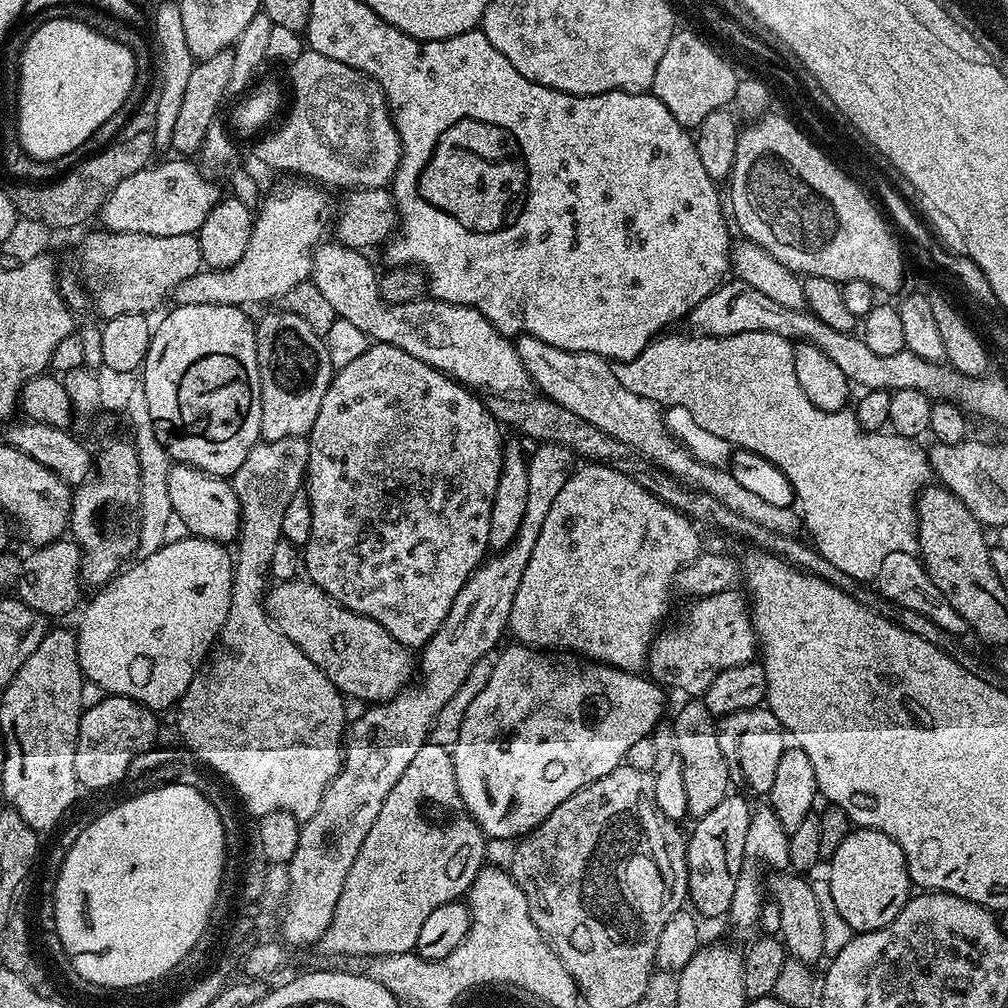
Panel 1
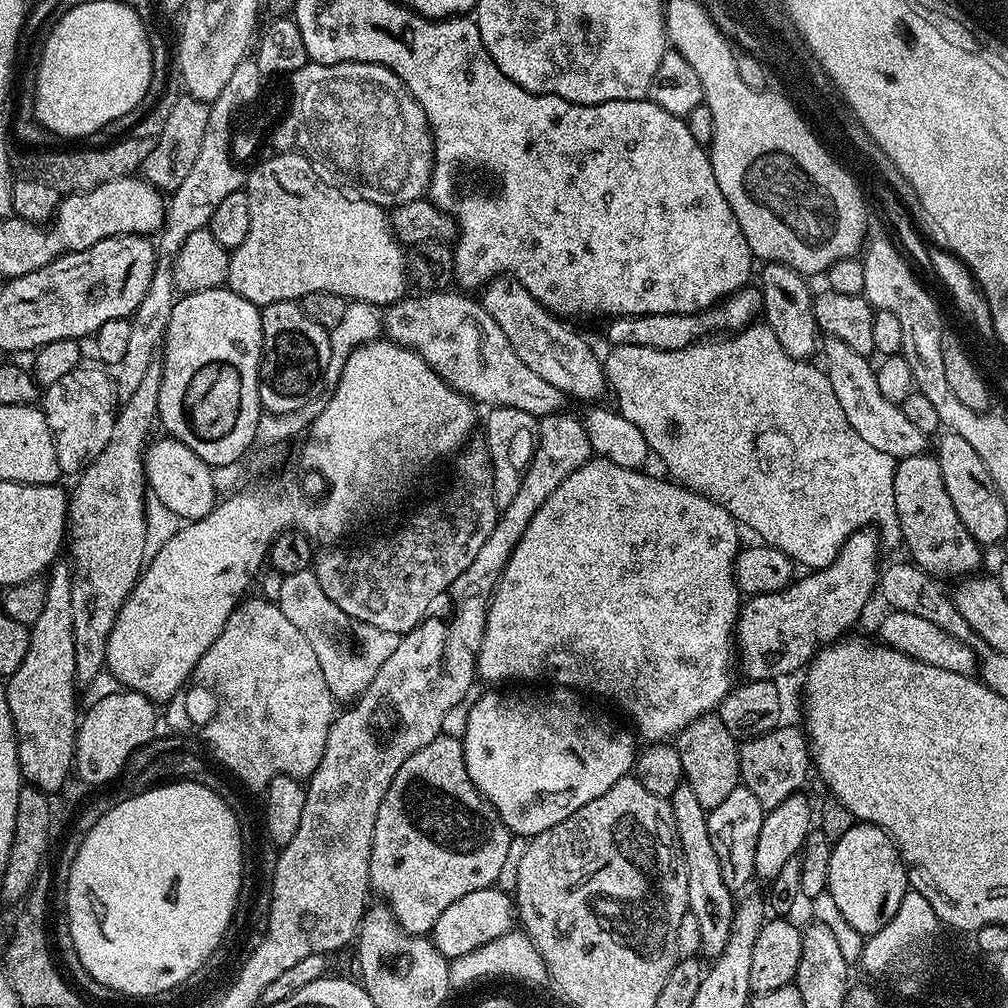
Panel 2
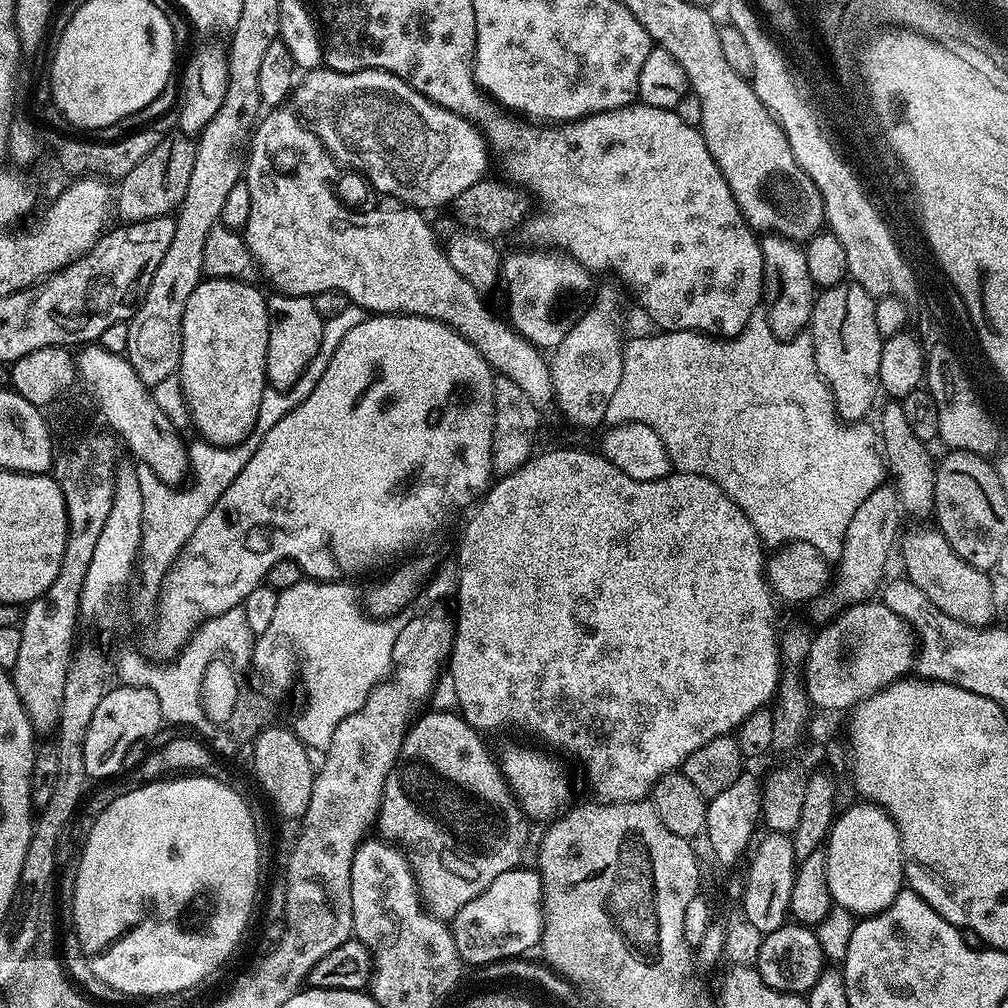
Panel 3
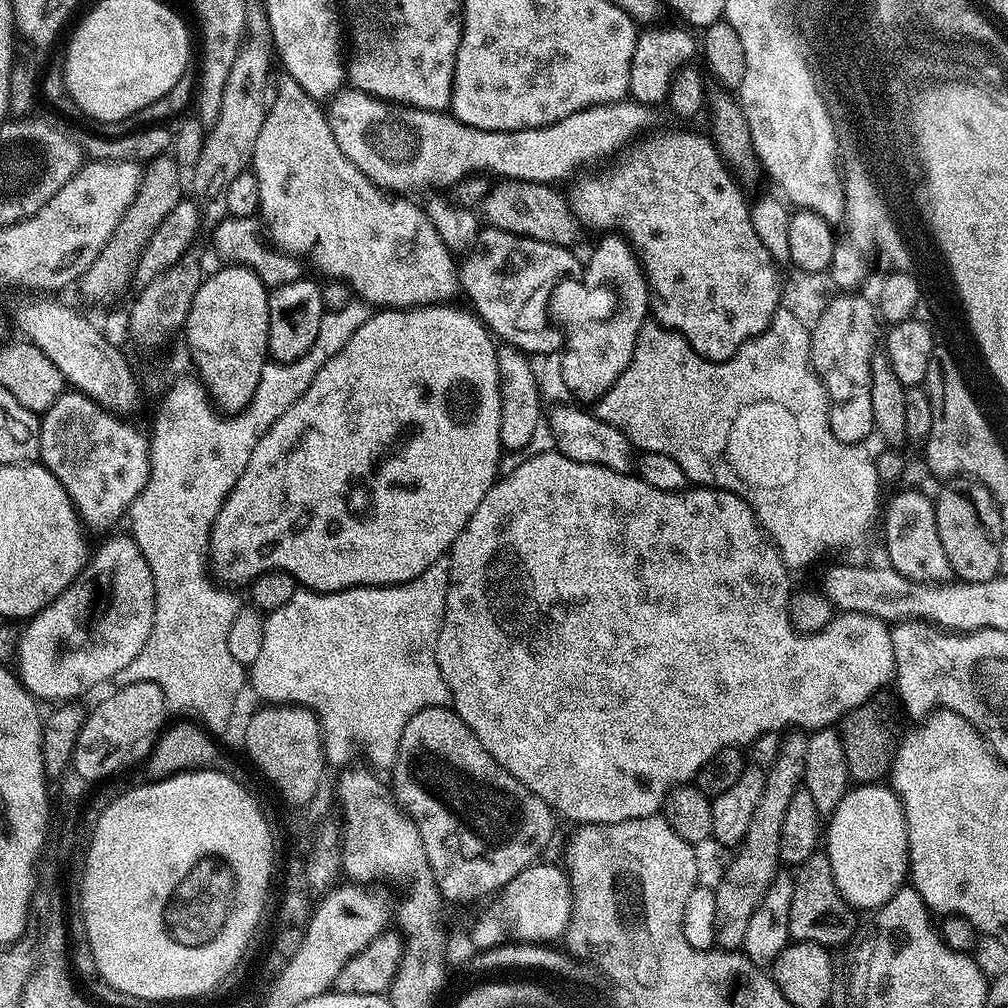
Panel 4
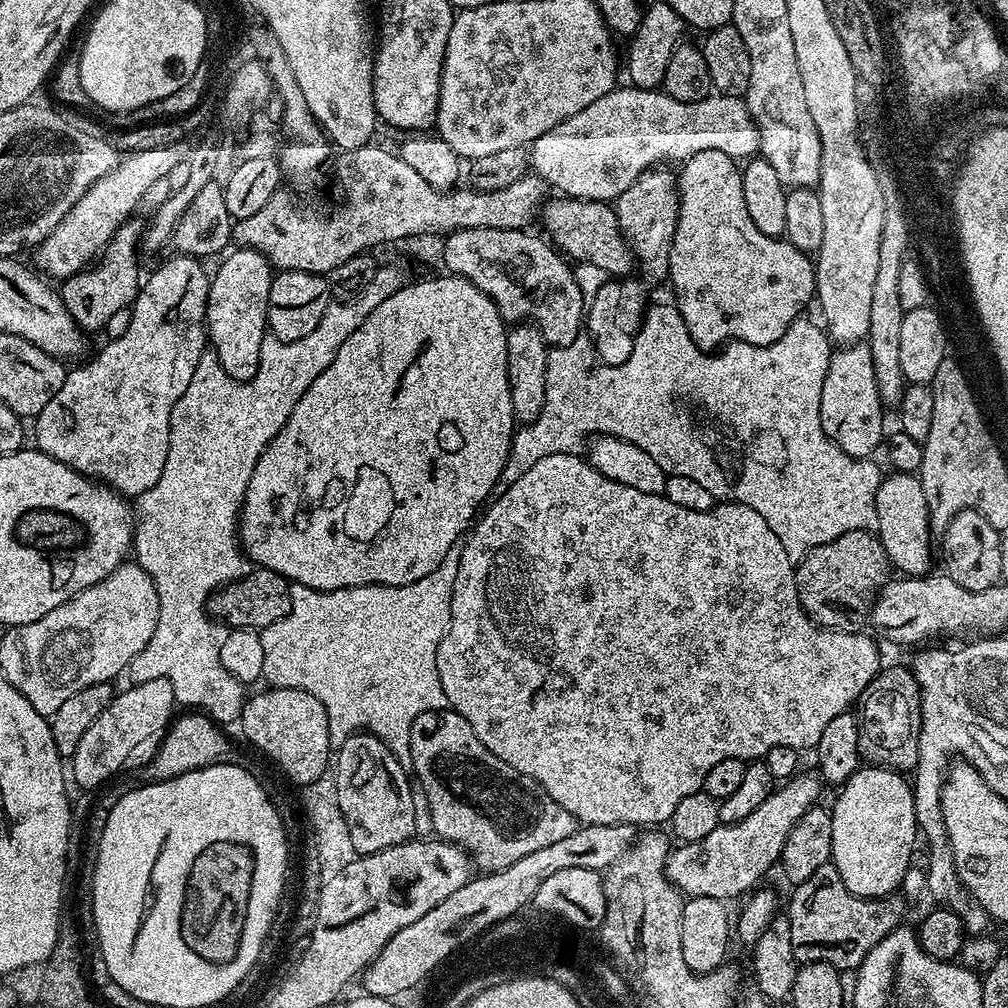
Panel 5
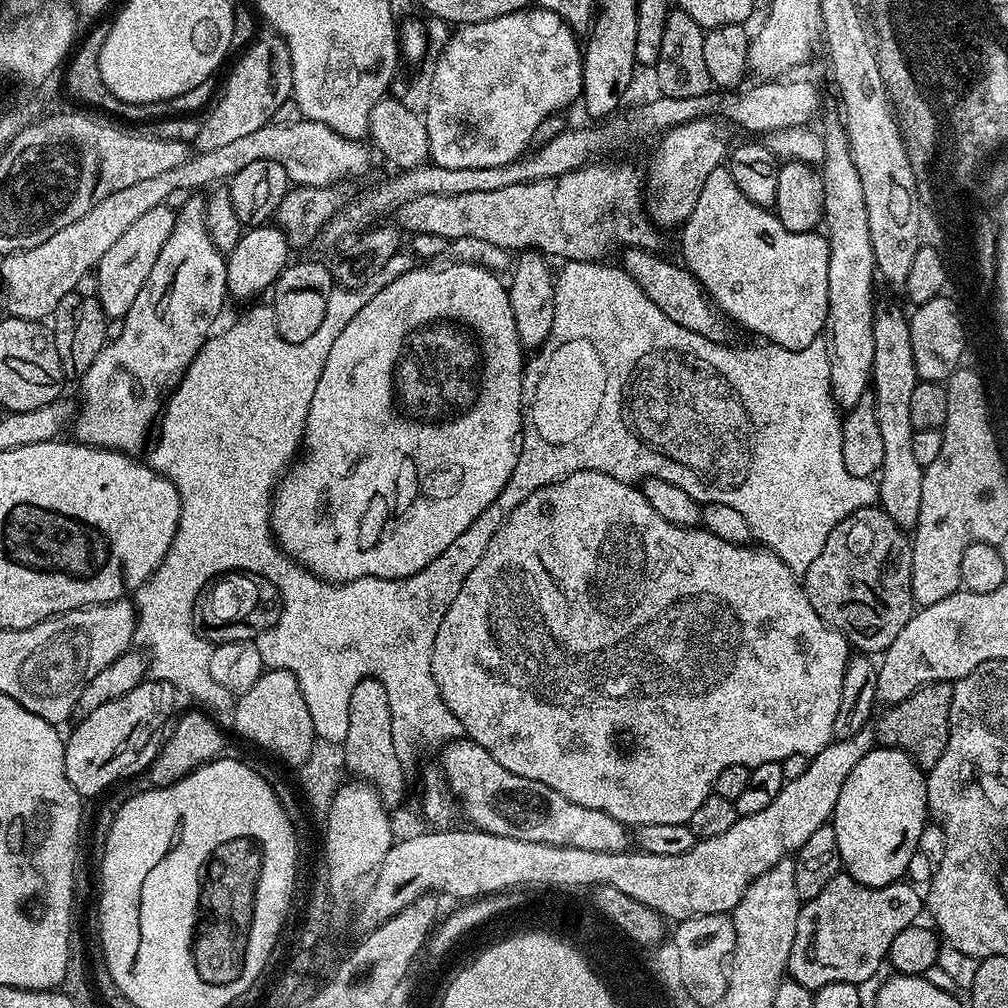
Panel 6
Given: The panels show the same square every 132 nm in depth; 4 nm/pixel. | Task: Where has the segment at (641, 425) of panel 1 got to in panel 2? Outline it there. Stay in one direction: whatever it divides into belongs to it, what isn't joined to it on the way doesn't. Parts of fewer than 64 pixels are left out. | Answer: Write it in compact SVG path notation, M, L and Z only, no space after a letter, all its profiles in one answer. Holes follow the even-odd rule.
M505 274L489 280L483 285L483 292L484 296L479 297L480 305L484 307L486 314L490 314L490 318L494 318L494 322L498 322L498 326L502 326L502 334L510 338L510 346L514 346L514 352L518 354L518 358L522 358L522 362L526 362L526 366L530 366L530 370L546 378L546 382L550 382L550 386L564 393L565 397L577 396L580 400L592 400L588 402L599 401L596 399L604 390L606 392L606 377L601 357L599 355L596 357L595 350L574 329L567 328L564 325L567 323L561 317L543 308L532 297L530 290L526 290L526 286L522 286L519 280L511 275Z

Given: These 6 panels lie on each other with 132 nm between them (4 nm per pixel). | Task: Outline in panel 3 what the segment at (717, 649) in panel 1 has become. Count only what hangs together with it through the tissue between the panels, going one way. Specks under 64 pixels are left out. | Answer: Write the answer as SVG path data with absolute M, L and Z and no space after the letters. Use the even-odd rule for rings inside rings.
M881 486L854 510L854 518L850 518L850 526L846 526L842 554L834 568L834 579L824 595L811 601L812 620L819 626L827 625L836 620L841 612L847 611L855 604L863 604L877 595L884 571L888 568L888 555L892 552L892 543L896 540L896 531L902 521L900 500L896 496L895 487Z

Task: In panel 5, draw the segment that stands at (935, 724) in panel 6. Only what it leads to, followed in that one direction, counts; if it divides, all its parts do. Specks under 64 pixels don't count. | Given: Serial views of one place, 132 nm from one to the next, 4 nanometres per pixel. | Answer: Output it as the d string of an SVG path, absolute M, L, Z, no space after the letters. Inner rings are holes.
M881 667L880 672L866 686L858 704L858 750L865 765L891 768L894 772L908 774L918 762L918 744L922 714L920 713L920 687L911 667Z

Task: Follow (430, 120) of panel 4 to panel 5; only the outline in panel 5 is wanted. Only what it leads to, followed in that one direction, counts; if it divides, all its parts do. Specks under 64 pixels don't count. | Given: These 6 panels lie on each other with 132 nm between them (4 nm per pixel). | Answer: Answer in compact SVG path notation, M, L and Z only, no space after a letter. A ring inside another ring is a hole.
M617 86L613 88L610 94L602 94L602 98L598 98L598 102L590 102L590 106L586 106L586 110L578 110L578 114L574 114L570 118L566 118L566 122L562 122L558 126L554 126L554 130L546 130L546 134L542 134L542 138L538 138L530 145L530 168L535 175L544 181L549 189L557 188L557 193L573 196L579 200L602 200L605 202L615 202L622 194L622 190L627 190L632 183L648 168L655 168L661 162L672 162L668 160L677 160L683 162L689 160L694 154L702 154L702 150L722 150L722 154L733 158L752 158L760 151L760 131L754 122L754 118L750 114L747 103L739 96L722 96L713 94L702 98L702 102L678 102L678 98L670 98L663 90L655 88L633 88L631 86Z

